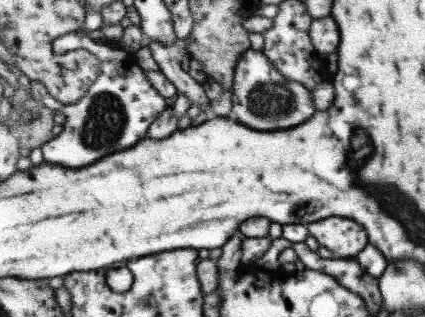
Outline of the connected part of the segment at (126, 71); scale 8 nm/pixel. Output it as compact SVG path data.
M77 30L61 36L54 43L57 54L65 54L77 49L87 49L97 55L102 64L101 76L87 94L75 104L63 104L51 96L48 86L41 81L31 82L33 99L66 116L62 131L50 142L42 146L44 159L51 164L63 164L69 168L83 168L95 164L97 160L115 154L117 150L127 150L133 144L148 138L149 129L157 117L168 110L167 98L161 96L153 84L147 80L145 70L137 64L135 55L123 48L120 42L99 42Z

